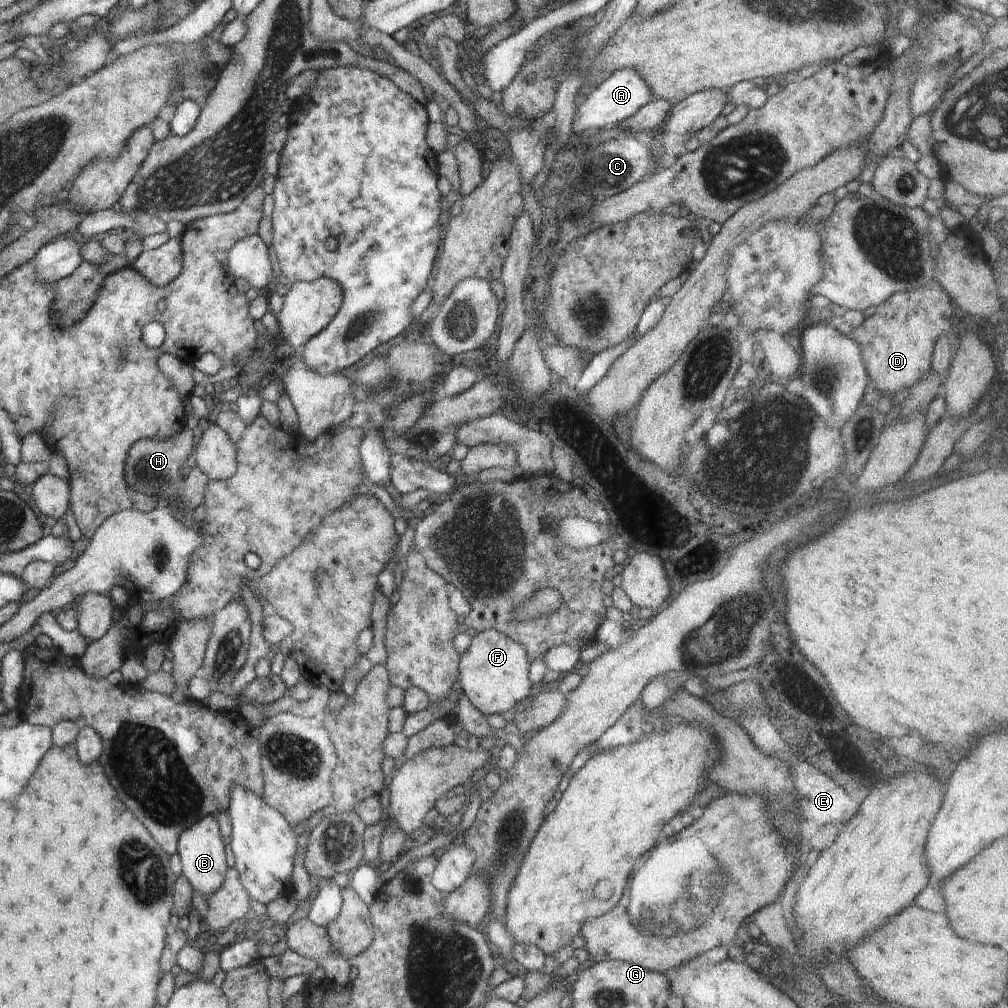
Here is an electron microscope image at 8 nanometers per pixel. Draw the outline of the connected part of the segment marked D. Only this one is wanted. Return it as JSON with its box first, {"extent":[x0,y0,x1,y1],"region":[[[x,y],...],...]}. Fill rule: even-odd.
{"extent":[850,279,953,396],"region":[[[933,279],[918,290],[892,294],[876,306],[873,316],[851,332],[850,337],[862,348],[864,368],[870,381],[876,382],[884,395],[892,396],[903,388],[910,388],[930,372],[936,342],[951,324],[953,302],[946,290]]]}

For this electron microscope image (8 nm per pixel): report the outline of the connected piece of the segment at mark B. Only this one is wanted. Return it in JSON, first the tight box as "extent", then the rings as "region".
{"extent":[176,816,229,897],"region":[[[204,816],[198,822],[189,824],[189,827],[178,838],[176,851],[180,855],[182,872],[193,890],[204,894],[206,897],[214,894],[222,886],[229,868],[226,865],[224,846],[218,821],[214,816]]]}

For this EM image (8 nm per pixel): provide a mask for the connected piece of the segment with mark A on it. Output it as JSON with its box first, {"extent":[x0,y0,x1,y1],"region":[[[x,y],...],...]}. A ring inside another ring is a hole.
{"extent":[574,68,654,134],"region":[[[622,68],[616,70],[606,80],[598,86],[587,90],[581,97],[577,105],[575,114],[574,133],[582,134],[583,131],[598,131],[603,128],[617,126],[620,122],[628,119],[641,106],[648,104],[654,92],[646,84],[646,80],[634,70],[634,68]]]}

